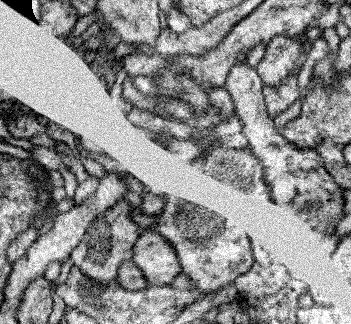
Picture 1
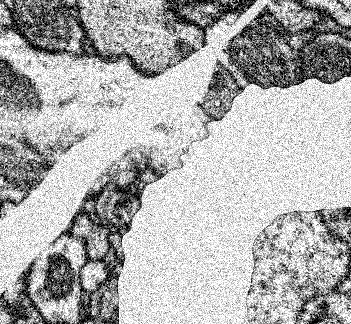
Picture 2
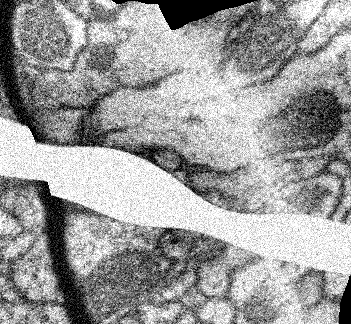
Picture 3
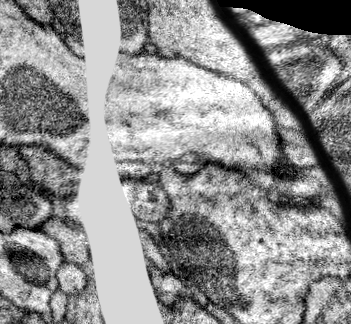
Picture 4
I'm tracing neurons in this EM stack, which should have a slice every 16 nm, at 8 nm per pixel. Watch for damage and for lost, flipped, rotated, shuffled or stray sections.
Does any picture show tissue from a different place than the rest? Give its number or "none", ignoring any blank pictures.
1

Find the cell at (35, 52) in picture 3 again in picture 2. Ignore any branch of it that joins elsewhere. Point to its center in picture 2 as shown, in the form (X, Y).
(254, 57)

